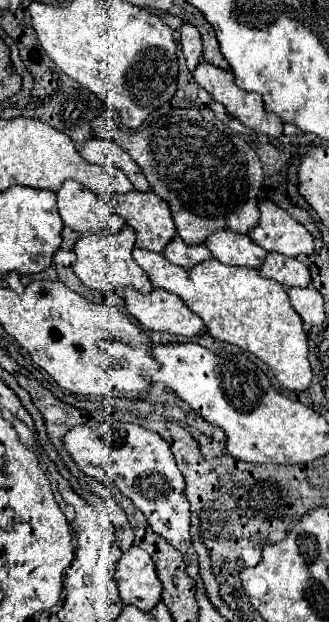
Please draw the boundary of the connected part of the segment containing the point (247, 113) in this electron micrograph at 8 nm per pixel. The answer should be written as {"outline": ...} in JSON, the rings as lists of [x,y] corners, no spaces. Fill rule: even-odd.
{"outline":[[[200,60],[200,64],[196,66],[196,70],[192,72],[194,80],[198,82],[200,88],[208,90],[212,94],[212,98],[220,104],[226,106],[226,110],[238,118],[244,126],[256,130],[256,132],[262,132],[262,134],[268,134],[268,136],[280,136],[282,134],[282,120],[274,114],[274,112],[266,112],[264,108],[264,102],[258,94],[250,94],[250,92],[244,92],[242,88],[236,86],[234,82],[234,74],[230,70],[222,70],[222,68],[214,68],[212,64],[208,64],[206,60]]]}

